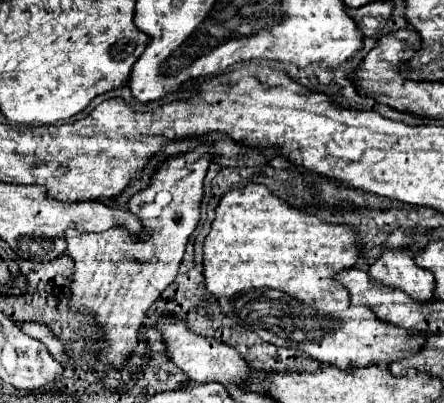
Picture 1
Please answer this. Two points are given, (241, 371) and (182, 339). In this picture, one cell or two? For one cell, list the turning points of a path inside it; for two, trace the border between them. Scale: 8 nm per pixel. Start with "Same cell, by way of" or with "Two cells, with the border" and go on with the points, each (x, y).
Same cell, by way of (201, 361)

